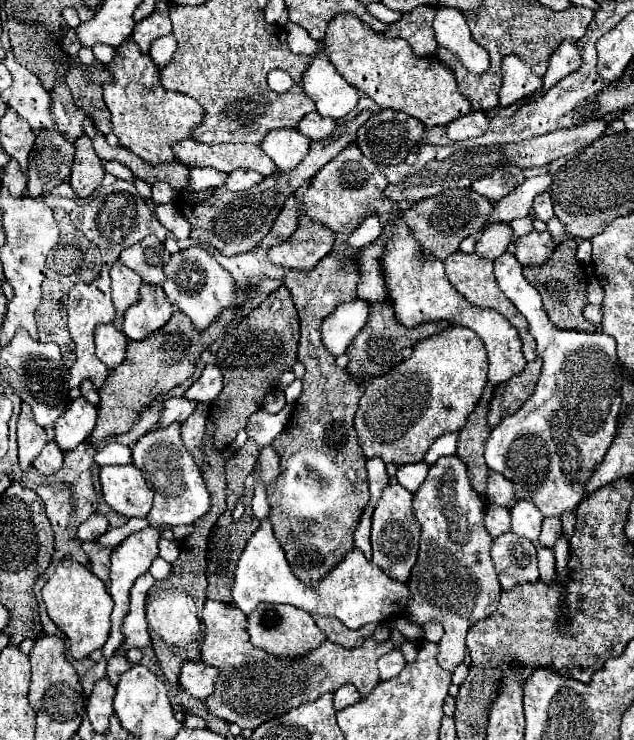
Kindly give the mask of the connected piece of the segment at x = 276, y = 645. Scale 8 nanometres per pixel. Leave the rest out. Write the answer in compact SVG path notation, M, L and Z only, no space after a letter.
M273 603L257 605L257 609L251 615L247 615L247 631L253 647L259 647L275 657L285 657L285 659L309 655L321 643L327 641L325 633L317 629L317 623L313 621L313 617L307 611L291 605L273 605Z

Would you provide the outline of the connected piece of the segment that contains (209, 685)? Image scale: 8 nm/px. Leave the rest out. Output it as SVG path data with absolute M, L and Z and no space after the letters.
M187 661L181 669L179 685L183 691L191 693L193 697L205 699L209 697L209 693L213 693L215 679L217 679L217 669L213 669L211 665Z

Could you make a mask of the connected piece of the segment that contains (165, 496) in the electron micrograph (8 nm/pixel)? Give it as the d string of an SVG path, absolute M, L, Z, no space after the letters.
M173 423L165 429L157 427L143 435L133 447L133 463L141 469L147 485L155 493L155 501L149 511L153 527L163 529L173 525L191 525L209 509L209 491L201 477L201 469L181 441L181 423Z

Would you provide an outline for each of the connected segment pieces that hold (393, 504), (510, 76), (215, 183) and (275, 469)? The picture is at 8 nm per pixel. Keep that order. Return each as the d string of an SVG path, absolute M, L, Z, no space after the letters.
M399 483L387 485L383 489L383 495L373 511L373 529L371 529L371 545L373 545L373 559L383 573L393 577L395 581L405 583L409 579L411 567L415 565L417 559L417 549L419 549L419 523L413 517L413 507L411 507L411 493L401 487Z
M505 57L503 61L503 87L499 91L499 105L509 107L521 99L531 97L541 89L543 81L531 73L531 69L519 57Z
M191 169L191 189L193 191L203 191L209 187L219 187L225 185L225 177L229 177L227 173L221 173L217 169Z
M271 445L261 449L261 455L259 455L257 465L259 465L261 473L263 473L265 485L271 483L279 475L279 457L277 457L277 453L275 453L275 449Z

